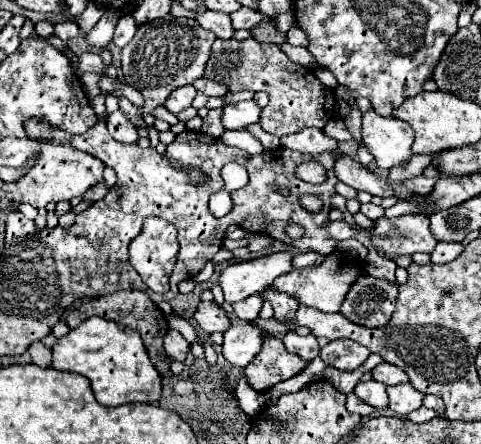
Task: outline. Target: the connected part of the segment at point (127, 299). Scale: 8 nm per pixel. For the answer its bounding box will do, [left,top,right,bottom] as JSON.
[66,290,168,374]

